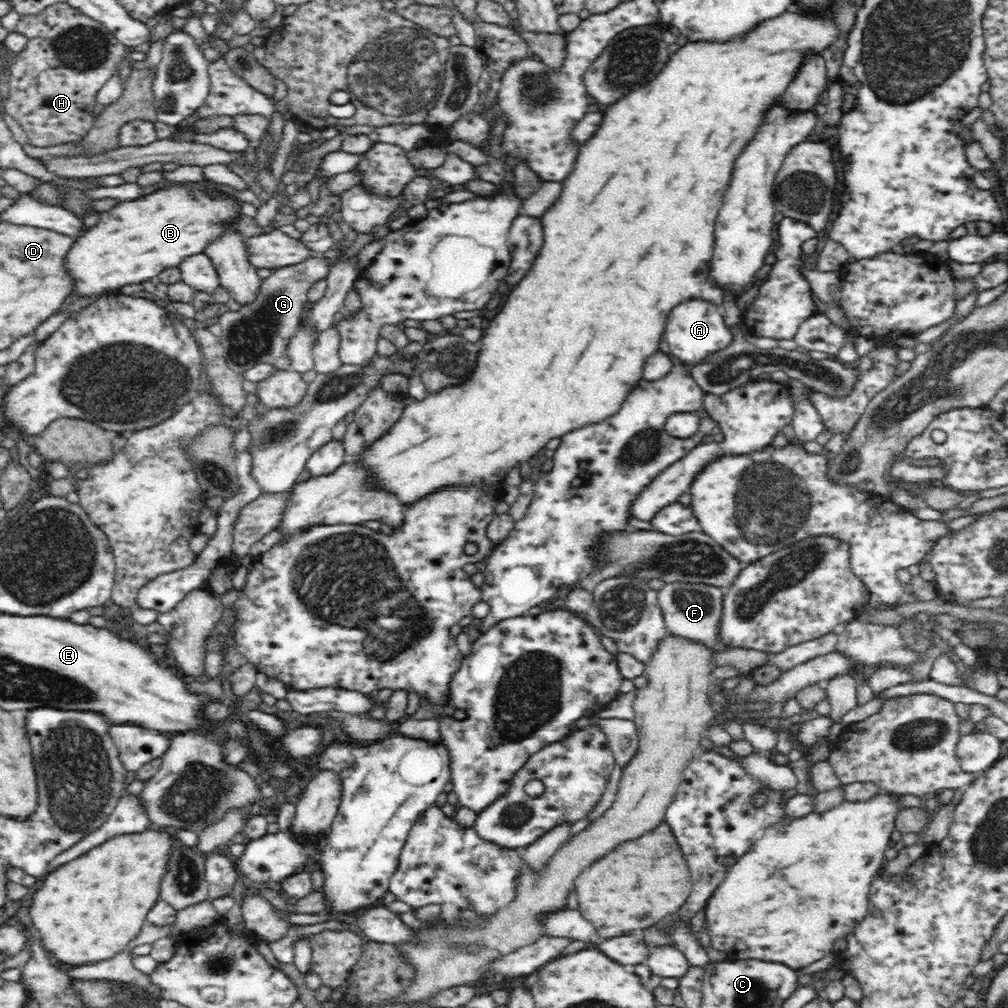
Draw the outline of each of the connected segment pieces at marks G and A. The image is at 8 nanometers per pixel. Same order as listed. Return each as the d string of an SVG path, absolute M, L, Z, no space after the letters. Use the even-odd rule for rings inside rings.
M321 256L308 258L306 262L294 264L293 266L284 266L283 268L272 269L272 275L268 279L260 280L260 290L252 302L242 304L236 311L227 311L218 316L217 323L222 329L222 335L219 340L225 349L226 364L237 373L244 372L257 364L272 364L278 369L290 369L291 362L285 351L290 344L290 340L298 334L301 328L301 320L306 314L308 304L308 288L314 284L314 281L324 279L330 270L330 264L321 260Z
M690 300L682 302L668 314L664 340L668 342L668 348L672 356L686 364L698 365L708 354L727 348L733 342L730 328L724 323L724 315L718 312L718 306L704 300Z

